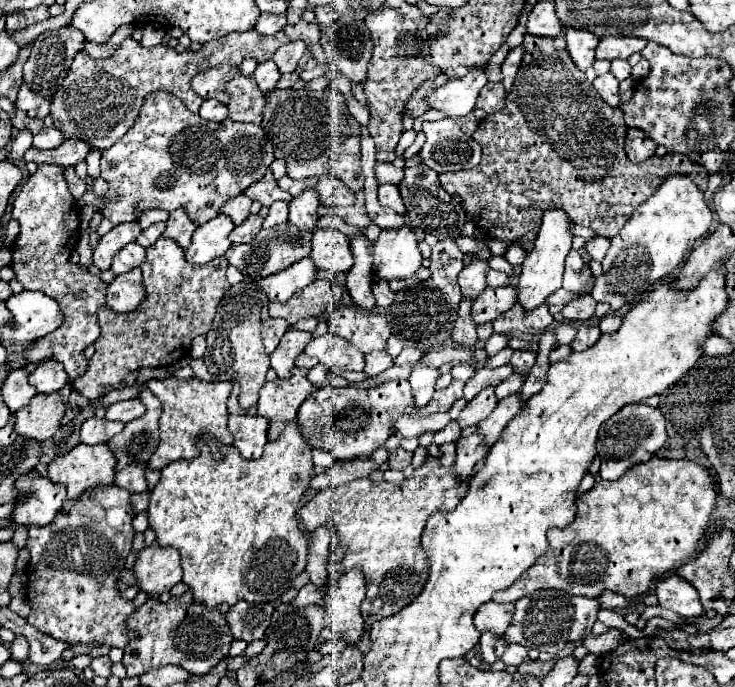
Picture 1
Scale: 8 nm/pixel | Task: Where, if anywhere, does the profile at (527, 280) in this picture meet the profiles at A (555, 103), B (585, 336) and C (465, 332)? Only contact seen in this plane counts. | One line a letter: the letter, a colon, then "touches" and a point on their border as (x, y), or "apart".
A: touches (557, 210)
B: apart
C: apart

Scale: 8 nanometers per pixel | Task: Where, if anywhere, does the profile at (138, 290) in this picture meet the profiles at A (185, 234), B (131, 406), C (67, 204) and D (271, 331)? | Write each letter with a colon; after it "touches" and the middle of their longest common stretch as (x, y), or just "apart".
A: apart
B: apart
C: touches (105, 295)
D: apart

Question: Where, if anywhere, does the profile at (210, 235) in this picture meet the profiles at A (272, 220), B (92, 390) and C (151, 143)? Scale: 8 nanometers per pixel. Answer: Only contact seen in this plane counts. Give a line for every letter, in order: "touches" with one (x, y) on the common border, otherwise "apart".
A: apart
B: touches (199, 263)
C: touches (208, 220)

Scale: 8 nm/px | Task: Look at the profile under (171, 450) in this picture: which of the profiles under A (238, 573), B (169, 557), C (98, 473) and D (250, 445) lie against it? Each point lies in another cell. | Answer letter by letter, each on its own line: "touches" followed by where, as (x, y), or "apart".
A: touches (197, 452)
B: apart
C: apart
D: touches (229, 431)

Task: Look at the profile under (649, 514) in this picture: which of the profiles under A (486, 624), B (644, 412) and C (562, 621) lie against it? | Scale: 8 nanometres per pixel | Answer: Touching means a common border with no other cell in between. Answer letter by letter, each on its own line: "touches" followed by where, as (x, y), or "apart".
A: touches (502, 602)
B: touches (626, 470)
C: touches (552, 588)

